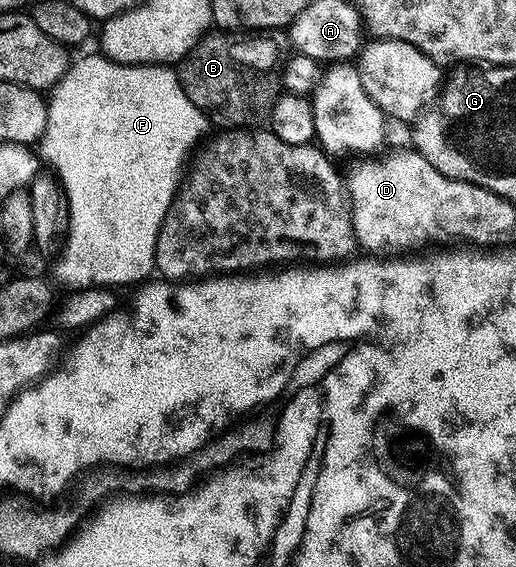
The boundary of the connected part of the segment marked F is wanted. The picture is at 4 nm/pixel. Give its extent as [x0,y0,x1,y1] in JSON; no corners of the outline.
[38,54,210,290]

